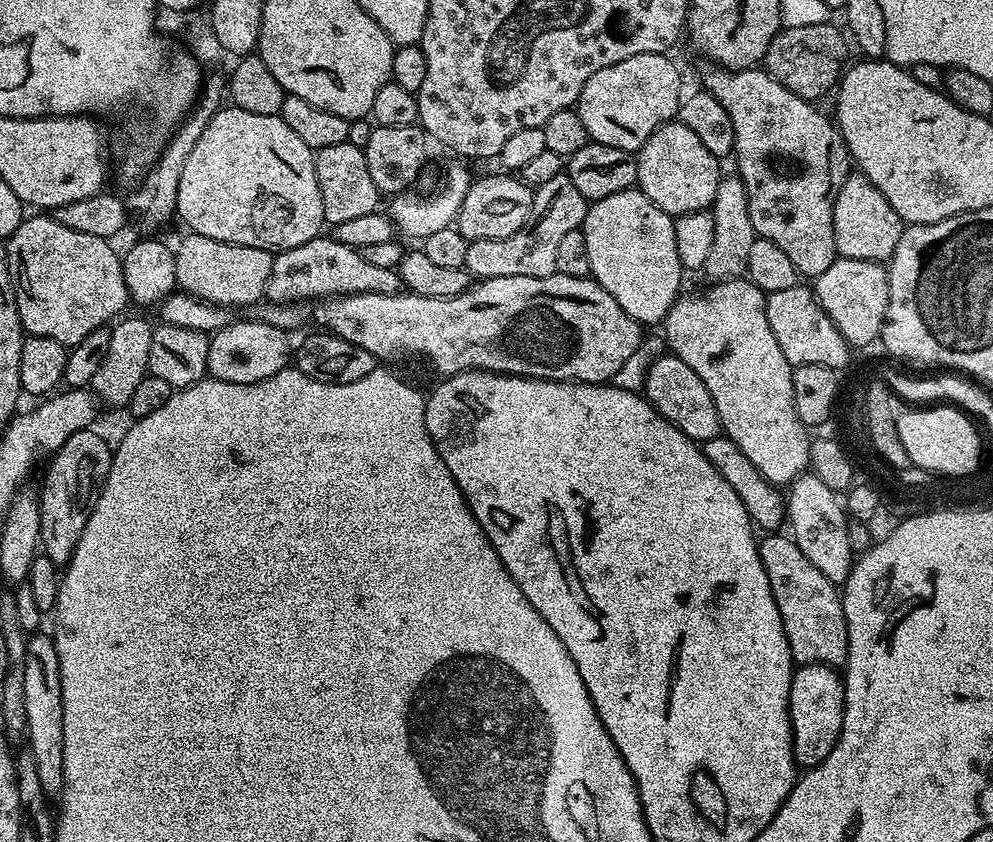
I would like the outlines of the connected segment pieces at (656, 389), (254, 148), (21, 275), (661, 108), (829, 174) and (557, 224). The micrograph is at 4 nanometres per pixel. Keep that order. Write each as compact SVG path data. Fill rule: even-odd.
M671 354L658 357L645 375L642 395L650 401L654 410L658 410L658 414L662 414L662 418L666 418L666 422L682 430L682 434L692 440L703 442L721 435L718 410L714 406L714 398L710 398L710 390L706 390L702 378L698 378L698 374L694 374L682 358Z
M224 106L212 115L206 130L202 130L202 138L190 150L186 166L182 166L176 216L188 232L206 234L206 238L218 238L218 242L254 246L273 254L284 252L310 242L325 231L322 190L318 190L315 171L314 149L306 146L282 117L250 114L250 110Z
M48 214L29 215L18 230L7 237L8 273L12 275L12 292L16 295L20 326L27 335L50 338L59 344L73 346L82 343L104 323L107 325L115 321L125 311L123 308L130 304L130 297L124 281L122 256L110 245L108 240L94 234L70 230L70 226L62 226Z
M662 52L634 54L634 58L622 58L622 62L614 62L614 66L586 78L574 110L582 118L591 143L618 146L618 150L635 154L654 130L677 115L682 101L680 72L670 57Z
M719 66L709 67L709 72L704 76L703 87L722 104L733 122L734 142L732 151L734 159L736 158L735 171L740 177L740 181L744 183L746 190L746 198L748 199L748 209L750 210L750 222L754 226L757 237L762 240L774 242L774 246L778 246L790 258L790 262L794 262L797 273L801 277L809 276L815 278L822 274L822 270L826 270L826 266L833 264L837 260L836 247L834 246L834 198L838 198L838 190L842 190L842 182L846 182L846 178L853 171L854 161L848 154L848 147L842 138L839 127L831 119L828 120L819 112L817 105L810 100L803 100L798 94L794 94L790 90L786 90L786 86L782 86L769 72L755 68L722 68Z
M561 174L550 178L541 188L535 189L530 206L530 218L510 238L482 238L469 243L466 250L466 262L464 267L474 278L489 280L490 278L546 278L557 275L554 266L556 248L565 234L570 234L570 230L575 228L583 229L584 219L588 213L589 201L574 187L574 182L570 182L567 174Z

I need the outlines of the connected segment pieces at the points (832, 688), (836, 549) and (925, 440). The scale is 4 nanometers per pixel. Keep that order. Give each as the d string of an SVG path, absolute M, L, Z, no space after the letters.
M801 664L790 682L788 713L792 723L792 756L801 769L817 768L834 750L842 734L844 682L841 673L827 664Z
M805 474L795 481L786 492L786 524L790 529L790 535L798 550L830 578L830 582L842 586L848 581L848 575L852 573L854 553L850 544L848 526L850 517L846 511L845 501L841 493L830 490L822 478L815 474Z
M916 406L901 411L898 438L902 438L902 446L906 446L906 454L910 454L913 466L924 464L941 471L966 472L976 463L976 436L965 420L954 412L936 412L932 406Z

